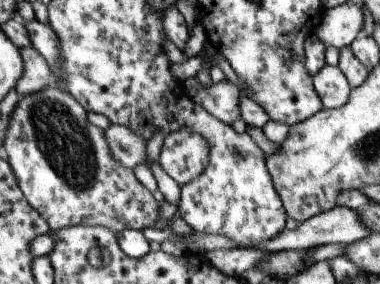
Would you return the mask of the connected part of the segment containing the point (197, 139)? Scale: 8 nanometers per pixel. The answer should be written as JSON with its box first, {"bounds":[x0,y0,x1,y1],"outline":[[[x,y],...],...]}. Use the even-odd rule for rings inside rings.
{"bounds":[157,127,209,186],"outline":[[[183,127],[165,136],[157,162],[181,186],[204,172],[209,165],[209,155],[207,139],[192,128]]]}

